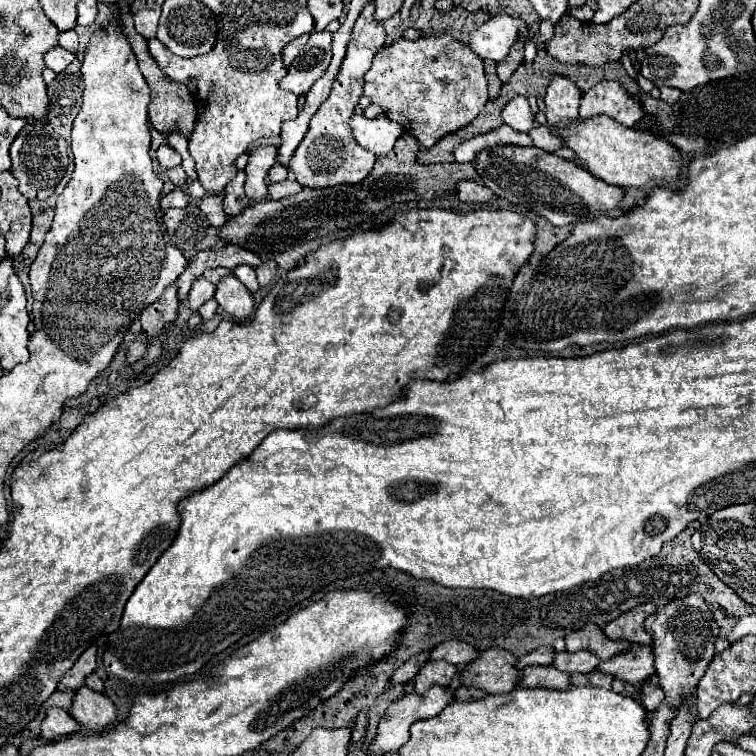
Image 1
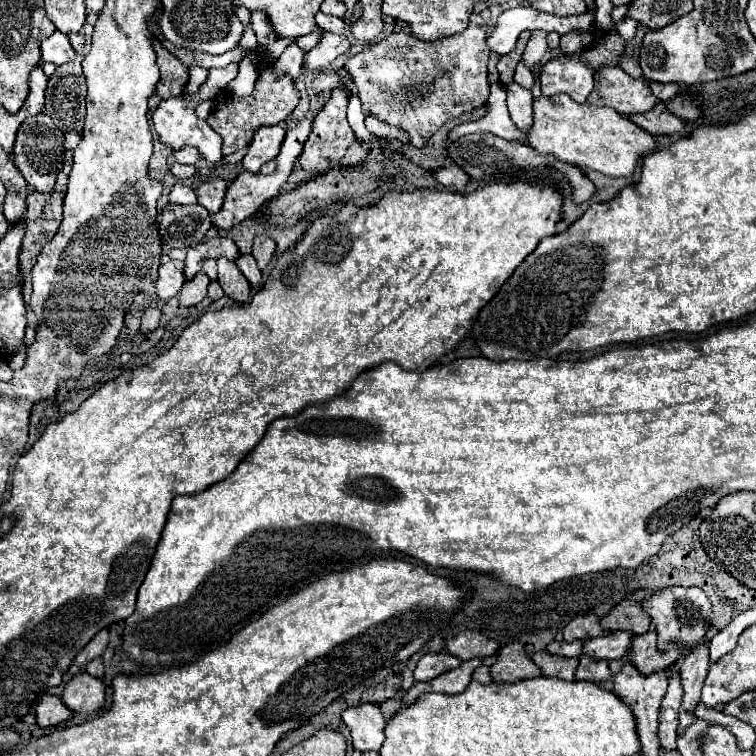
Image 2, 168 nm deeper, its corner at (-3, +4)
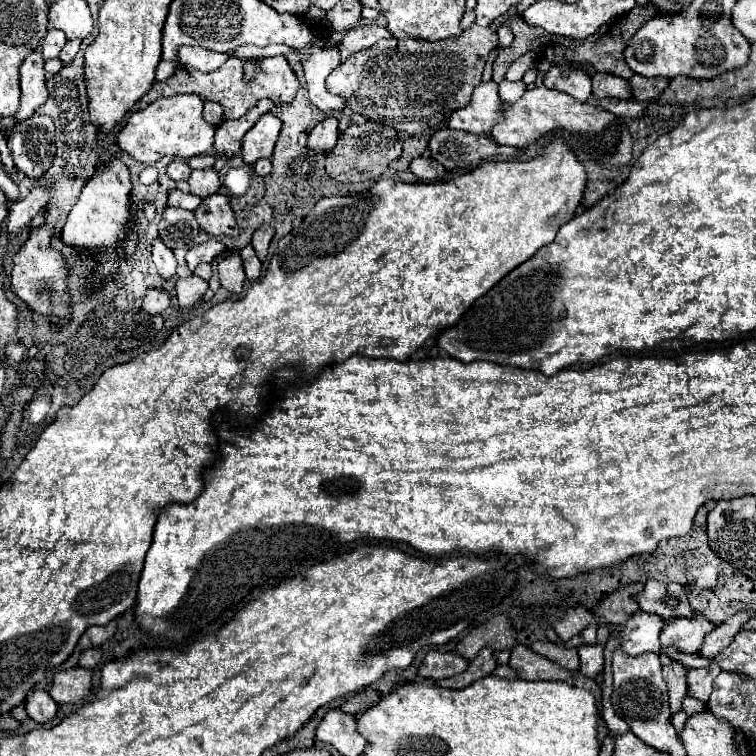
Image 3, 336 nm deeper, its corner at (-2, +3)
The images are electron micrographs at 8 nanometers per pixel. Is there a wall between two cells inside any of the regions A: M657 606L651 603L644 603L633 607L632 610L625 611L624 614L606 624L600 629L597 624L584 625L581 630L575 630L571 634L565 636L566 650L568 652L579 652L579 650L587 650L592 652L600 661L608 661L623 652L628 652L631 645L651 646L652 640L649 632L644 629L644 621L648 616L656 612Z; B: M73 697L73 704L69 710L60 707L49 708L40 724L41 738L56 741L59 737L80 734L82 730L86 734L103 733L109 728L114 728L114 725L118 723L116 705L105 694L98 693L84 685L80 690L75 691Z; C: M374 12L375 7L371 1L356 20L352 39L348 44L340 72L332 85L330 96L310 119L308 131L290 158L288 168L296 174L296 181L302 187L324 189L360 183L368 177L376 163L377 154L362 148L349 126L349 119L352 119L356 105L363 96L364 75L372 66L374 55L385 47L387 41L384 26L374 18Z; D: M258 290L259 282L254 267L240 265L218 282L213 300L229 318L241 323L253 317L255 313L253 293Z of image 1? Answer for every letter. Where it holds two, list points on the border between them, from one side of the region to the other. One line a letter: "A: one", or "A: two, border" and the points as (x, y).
A: two, border (603, 629), (612, 639), (623, 638), (631, 644)
B: two, border (68, 710), (68, 713), (82, 729)
C: one
D: two, border (232, 273), (243, 283), (253, 292)

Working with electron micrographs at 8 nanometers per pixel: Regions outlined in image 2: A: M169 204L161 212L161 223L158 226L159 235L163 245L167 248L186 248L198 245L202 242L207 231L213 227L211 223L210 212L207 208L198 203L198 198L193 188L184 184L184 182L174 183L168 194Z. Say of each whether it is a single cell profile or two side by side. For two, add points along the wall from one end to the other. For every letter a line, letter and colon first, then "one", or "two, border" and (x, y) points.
A: two, border (169, 203), (183, 204), (197, 203)

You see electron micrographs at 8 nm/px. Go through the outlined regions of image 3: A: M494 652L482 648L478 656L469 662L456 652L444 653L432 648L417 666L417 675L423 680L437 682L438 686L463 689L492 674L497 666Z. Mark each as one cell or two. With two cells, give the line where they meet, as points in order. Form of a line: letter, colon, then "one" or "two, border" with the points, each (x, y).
A: two, border (468, 661), (463, 671), (437, 682)

